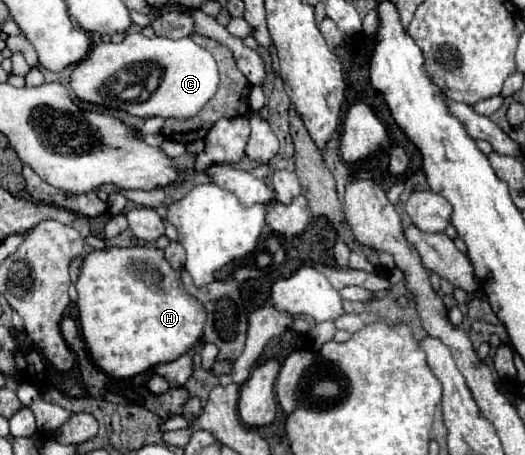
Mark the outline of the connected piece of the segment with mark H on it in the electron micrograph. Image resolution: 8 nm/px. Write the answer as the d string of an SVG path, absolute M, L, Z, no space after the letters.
M108 247L88 253L80 265L80 275L76 281L78 289L78 309L80 309L80 327L88 347L88 353L96 367L116 379L134 377L154 365L176 361L194 349L202 339L202 325L206 323L204 305L190 295L182 281L180 273L172 269L166 261L164 251L158 247Z

